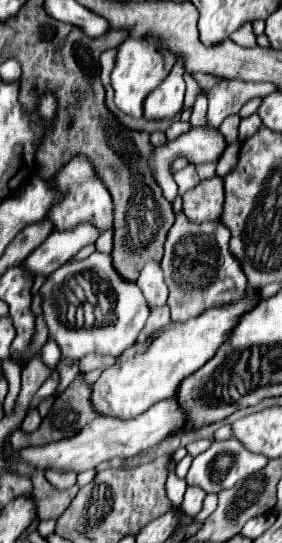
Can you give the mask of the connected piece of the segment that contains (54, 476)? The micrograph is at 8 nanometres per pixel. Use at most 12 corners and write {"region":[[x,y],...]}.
{"region":[[48,471],[48,483],[54,489],[66,489],[76,483],[76,475]]}

